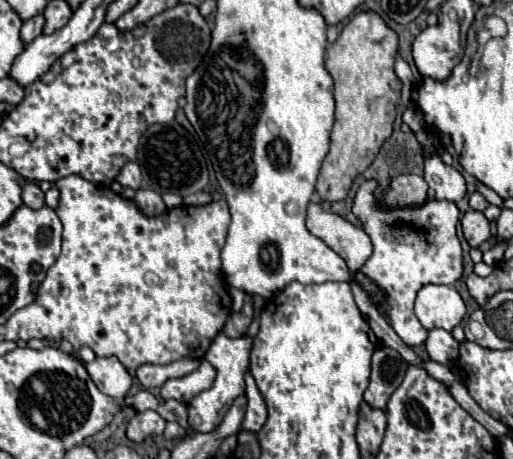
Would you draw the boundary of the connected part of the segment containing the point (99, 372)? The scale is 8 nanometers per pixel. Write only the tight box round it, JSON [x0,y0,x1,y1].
[85,357,133,401]

